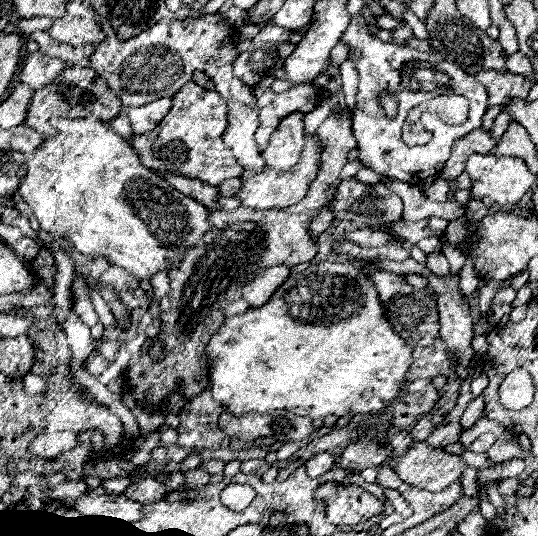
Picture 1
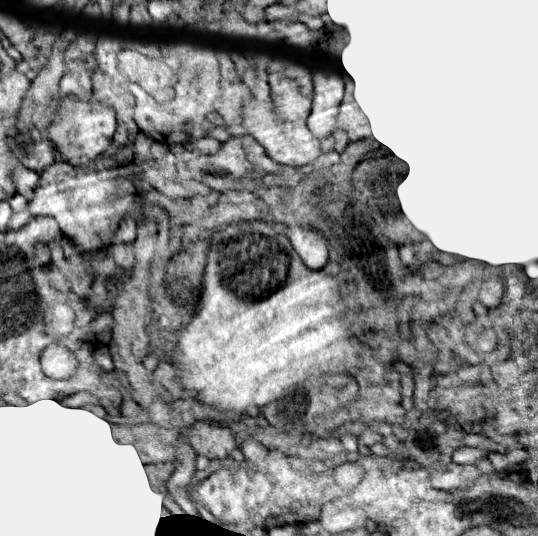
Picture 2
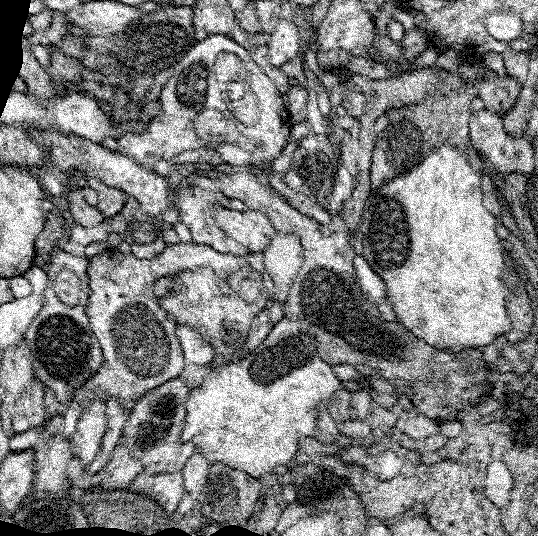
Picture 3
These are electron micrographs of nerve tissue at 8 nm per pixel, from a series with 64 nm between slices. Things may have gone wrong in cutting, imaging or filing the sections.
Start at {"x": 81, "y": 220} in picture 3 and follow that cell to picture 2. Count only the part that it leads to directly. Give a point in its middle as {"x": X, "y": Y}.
{"x": 292, "y": 33}

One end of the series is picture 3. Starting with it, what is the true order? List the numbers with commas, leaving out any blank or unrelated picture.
3, 1, 2

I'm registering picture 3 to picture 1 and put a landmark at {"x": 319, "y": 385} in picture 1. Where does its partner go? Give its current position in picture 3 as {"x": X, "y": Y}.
{"x": 468, "y": 240}

